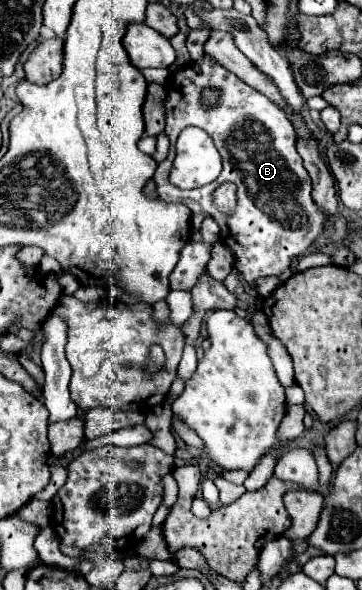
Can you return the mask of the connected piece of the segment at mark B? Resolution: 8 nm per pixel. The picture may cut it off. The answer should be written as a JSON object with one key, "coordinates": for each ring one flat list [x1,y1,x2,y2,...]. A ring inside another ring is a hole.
{"coordinates":[[204,55,198,63,190,63,184,69,178,69,172,73,170,83,168,83,168,97,166,97,166,129,164,133,170,139,170,153,168,157,158,163,158,169,154,173,156,181,156,191,162,201,166,203,184,203,184,201,196,201,202,207,202,213,192,215,192,225,202,223,204,217,212,217,220,225,220,241,232,251,234,255,234,269,240,271,240,275,250,283,252,289,256,289,254,281,258,277,268,277,268,275,280,275,286,271,292,263,294,257,300,257,306,253,306,249,314,243,314,239,328,227,326,215,322,215,320,207,312,199,312,183,308,177,308,171,302,165,302,157,296,151,296,131,284,111,280,111,278,105,274,105,268,97,262,93,254,91,250,85,246,85,242,79,238,79,234,73,226,71,220,63,210,59,210,55],[224,79,230,79,230,87,224,83],[204,87,218,87,220,91,220,103,214,109,202,109,200,99,202,99,202,89],[188,125,202,127,212,139,214,145,218,147,222,155,222,175,216,181,204,186,191,190,181,190,174,187,168,181,168,173,174,161,174,143,180,131],[224,181,232,181,238,187,238,207,232,215,222,215,214,205,212,205,212,193]]}

